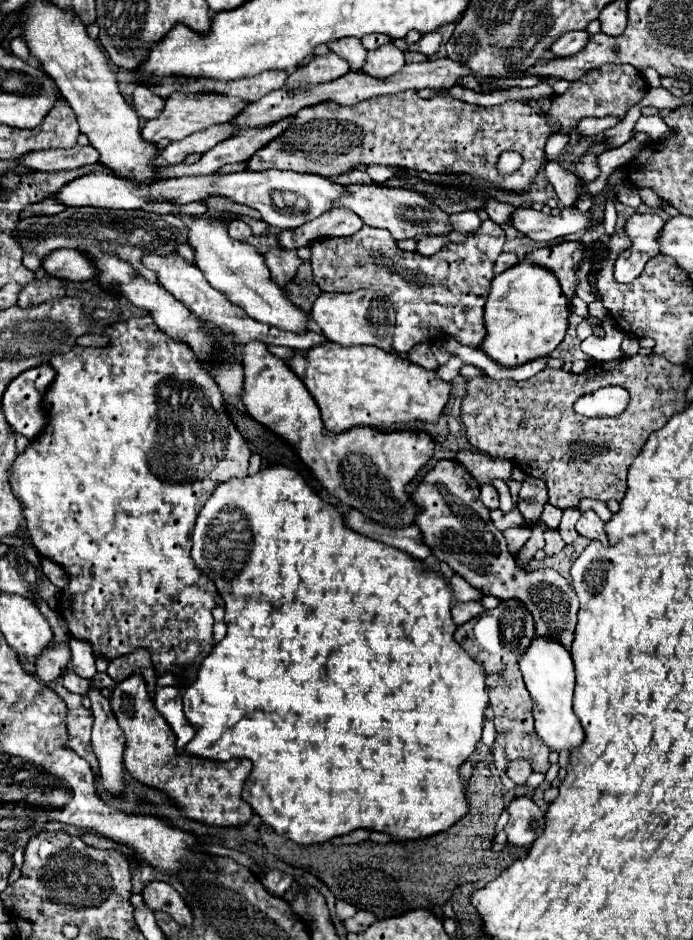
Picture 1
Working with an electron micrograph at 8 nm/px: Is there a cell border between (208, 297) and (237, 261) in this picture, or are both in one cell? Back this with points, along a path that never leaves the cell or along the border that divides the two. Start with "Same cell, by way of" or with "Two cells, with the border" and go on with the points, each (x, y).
Two cells, with the border (195, 263), (204, 272), (206, 280), (214, 288), (223, 292), (223, 295), (226, 295), (231, 303), (242, 307), (246, 314)

